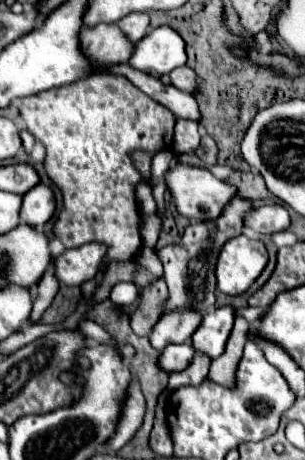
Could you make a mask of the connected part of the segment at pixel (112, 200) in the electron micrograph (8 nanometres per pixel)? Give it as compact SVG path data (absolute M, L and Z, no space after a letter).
M94 74L90 78L82 78L74 84L66 84L66 86L60 86L60 88L52 88L52 90L46 90L46 92L40 92L40 94L34 94L34 96L26 96L20 100L20 116L22 120L26 122L26 128L32 132L32 136L36 136L44 146L46 146L46 160L44 160L44 166L46 166L46 174L52 178L52 182L62 190L62 196L64 196L64 210L60 212L58 216L58 222L54 224L54 234L62 240L64 246L68 248L74 248L74 246L82 246L86 242L102 242L108 246L108 256L106 256L106 262L104 262L104 270L106 270L106 264L110 260L130 260L130 258L136 258L136 254L140 252L140 246L142 246L142 238L140 238L140 232L138 232L138 220L140 220L140 214L138 214L138 206L136 206L136 196L134 196L134 186L138 182L142 182L138 170L134 170L132 166L132 160L130 160L130 152L132 150L148 150L152 154L160 152L170 148L173 143L174 124L176 124L176 116L160 106L158 102L154 102L150 96L142 94L142 90L138 90L136 86L132 86L130 80L126 80L124 76L118 76L118 74Z

